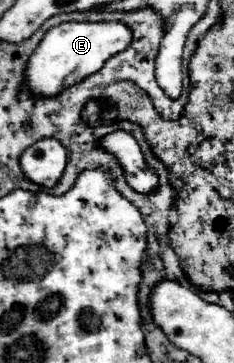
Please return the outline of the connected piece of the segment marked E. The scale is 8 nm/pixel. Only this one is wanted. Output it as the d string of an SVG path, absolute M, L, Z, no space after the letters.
M84 21L60 23L52 27L36 47L26 67L26 87L34 87L38 95L58 95L62 87L70 87L84 77L96 73L106 59L124 51L132 43L132 29L120 21Z

